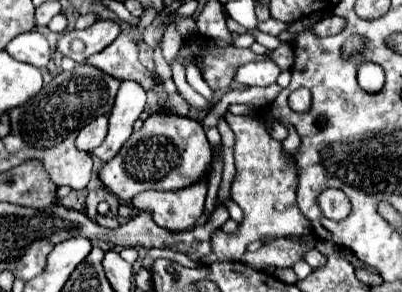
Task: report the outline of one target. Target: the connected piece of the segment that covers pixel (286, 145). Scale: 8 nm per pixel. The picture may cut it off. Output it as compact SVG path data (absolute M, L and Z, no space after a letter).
M287 125L287 127L289 127L289 137L283 141L283 149L289 155L295 155L299 151L299 135L297 135L297 131L291 125Z

